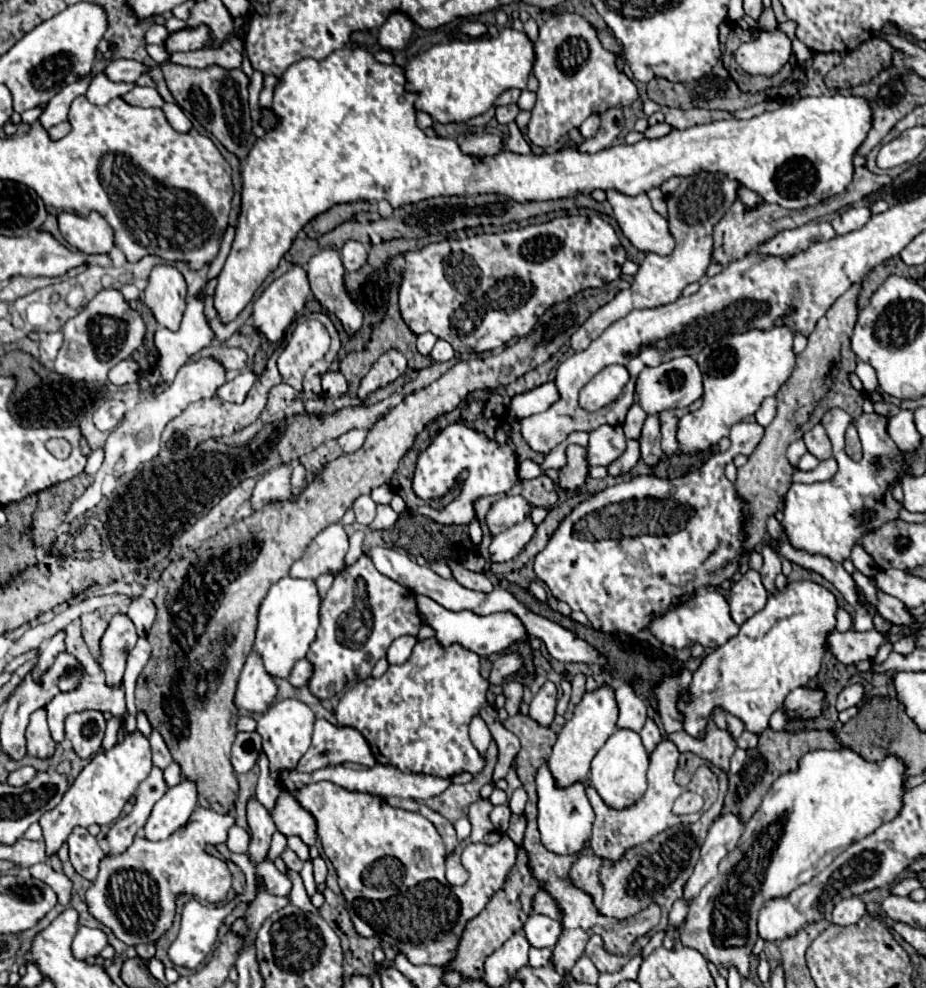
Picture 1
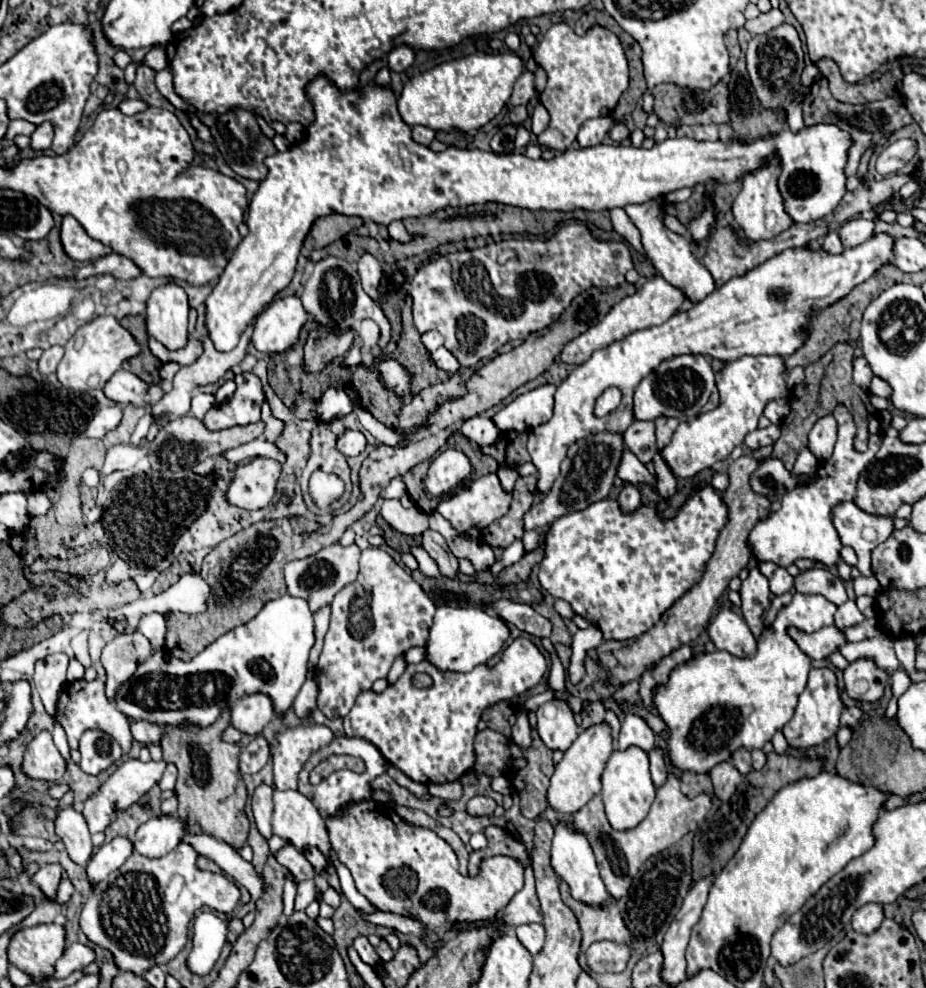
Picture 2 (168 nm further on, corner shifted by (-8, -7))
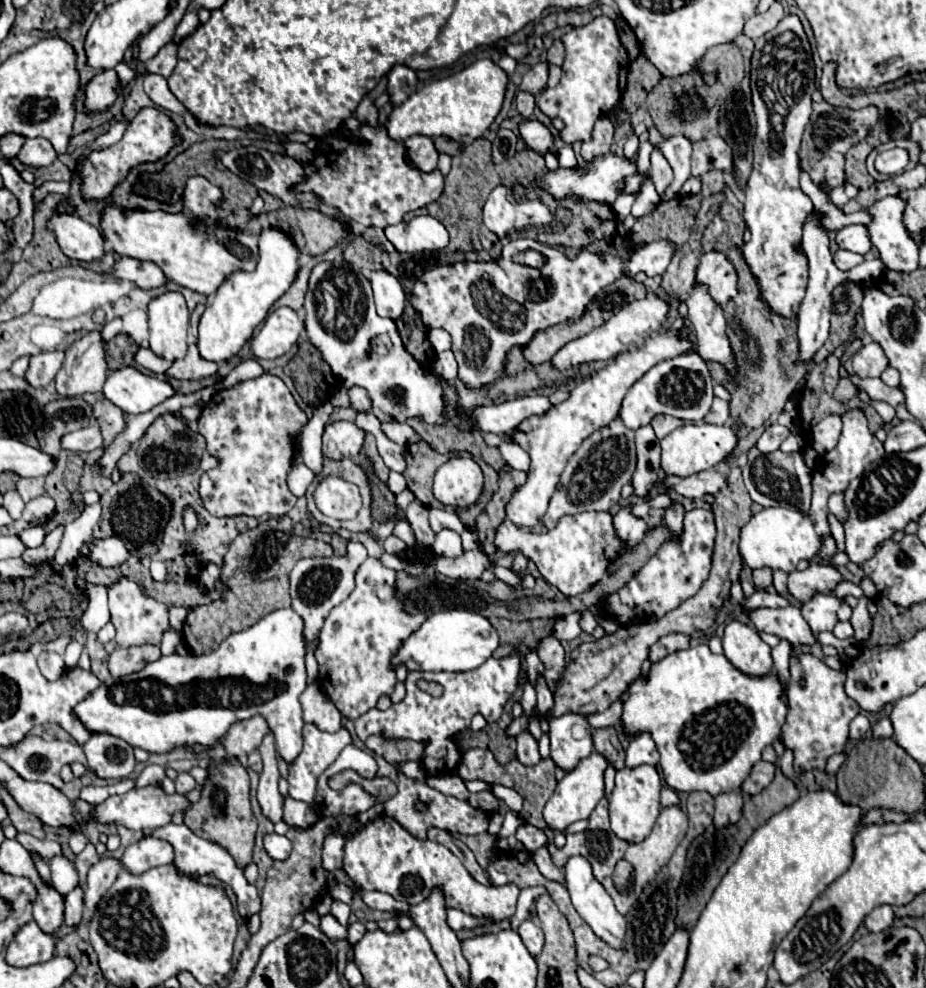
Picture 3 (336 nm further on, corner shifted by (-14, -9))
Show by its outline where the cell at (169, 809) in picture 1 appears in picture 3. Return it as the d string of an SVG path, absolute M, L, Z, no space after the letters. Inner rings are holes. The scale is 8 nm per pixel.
M147 836L147 838L141 838L139 842L131 844L123 852L119 862L123 862L123 868L129 870L131 874L143 874L149 868L171 864L173 862L173 848L163 840Z

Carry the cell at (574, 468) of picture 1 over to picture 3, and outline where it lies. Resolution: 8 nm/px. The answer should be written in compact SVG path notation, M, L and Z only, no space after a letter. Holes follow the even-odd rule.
M615 418L607 426L593 432L579 450L569 458L557 492L549 502L549 510L543 516L545 528L555 528L559 518L565 514L579 514L585 510L615 510L621 502L621 488L631 480L635 472L635 432L625 428L625 424Z

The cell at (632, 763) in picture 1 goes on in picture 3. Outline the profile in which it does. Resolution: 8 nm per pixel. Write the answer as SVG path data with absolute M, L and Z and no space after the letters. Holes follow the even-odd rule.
M639 766L639 768L623 768L615 776L615 788L609 798L609 816L611 816L611 830L625 842L641 842L651 834L651 828L661 812L659 804L661 792L661 776L653 766Z

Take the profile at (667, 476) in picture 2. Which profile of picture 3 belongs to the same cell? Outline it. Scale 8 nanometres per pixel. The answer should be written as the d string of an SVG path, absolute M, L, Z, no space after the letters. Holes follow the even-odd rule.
M673 502L671 508L667 508L665 524L667 524L667 530L671 532L671 540L679 540L681 538L683 516L685 516L685 510L683 510L683 506L679 502Z

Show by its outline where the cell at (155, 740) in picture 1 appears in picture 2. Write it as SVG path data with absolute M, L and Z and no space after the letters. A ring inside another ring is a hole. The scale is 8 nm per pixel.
M167 764L165 772L163 772L163 778L159 782L159 788L161 790L173 790L175 788L175 780L177 780L177 766L175 764Z

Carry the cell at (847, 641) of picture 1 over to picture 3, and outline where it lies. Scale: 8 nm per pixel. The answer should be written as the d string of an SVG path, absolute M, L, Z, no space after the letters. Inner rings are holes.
M785 606L785 608L755 608L755 610L747 610L743 608L743 612L747 612L753 628L757 632L769 632L769 634L777 634L779 638L791 642L793 646L799 644L813 644L817 638L811 632L811 628L807 626L807 622L801 616L801 610L797 606Z

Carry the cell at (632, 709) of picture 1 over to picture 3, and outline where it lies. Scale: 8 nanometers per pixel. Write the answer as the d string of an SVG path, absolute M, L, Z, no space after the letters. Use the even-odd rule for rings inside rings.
M649 734L631 736L625 766L627 768L635 768L635 766L641 766L641 764L657 766L657 762L659 762L659 752L657 752L655 742L651 740L651 736Z

